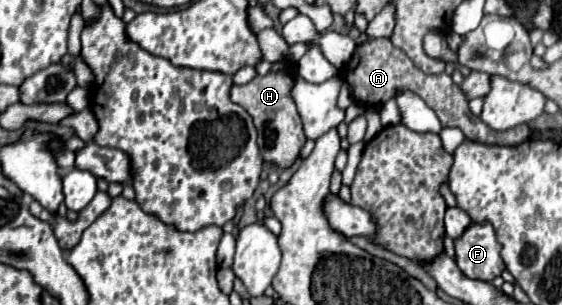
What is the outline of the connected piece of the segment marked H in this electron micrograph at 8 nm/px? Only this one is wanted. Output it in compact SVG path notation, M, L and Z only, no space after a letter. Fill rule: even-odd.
M283 68L279 72L269 72L267 76L255 76L245 86L231 86L231 100L239 106L245 106L249 116L253 118L253 124L257 128L257 144L261 150L263 160L277 164L279 168L289 168L305 144L303 134L303 122L297 114L295 102L291 98L293 90L293 70Z

